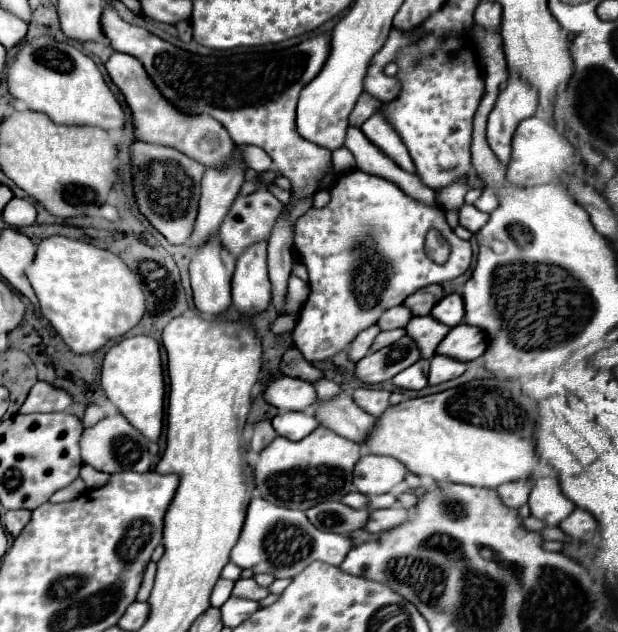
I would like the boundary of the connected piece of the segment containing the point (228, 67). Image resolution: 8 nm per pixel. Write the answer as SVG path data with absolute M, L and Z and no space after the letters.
M104 3L104 13L102 13L102 33L106 39L110 39L110 47L114 51L126 53L136 57L146 73L150 75L150 79L154 81L154 85L158 87L158 91L182 113L186 115L210 115L216 121L220 121L226 131L230 133L232 141L236 145L240 143L250 143L250 145L258 145L262 147L274 161L274 169L278 169L282 175L286 175L292 181L292 189L296 189L296 193L300 195L300 199L312 195L318 191L318 185L322 181L322 177L326 173L332 171L332 161L330 161L330 151L324 147L318 147L314 143L304 141L298 133L296 133L296 103L298 103L298 95L302 91L302 87L306 83L310 83L322 69L326 57L328 57L328 43L330 37L328 35L316 35L312 39L302 41L296 47L290 49L282 49L282 51L268 51L268 53L238 53L238 55L230 55L230 57L200 57L188 51L182 51L178 47L174 47L172 43L162 41L160 37L152 35L150 31L130 25L126 21L120 19L118 11L114 9L112 3Z

